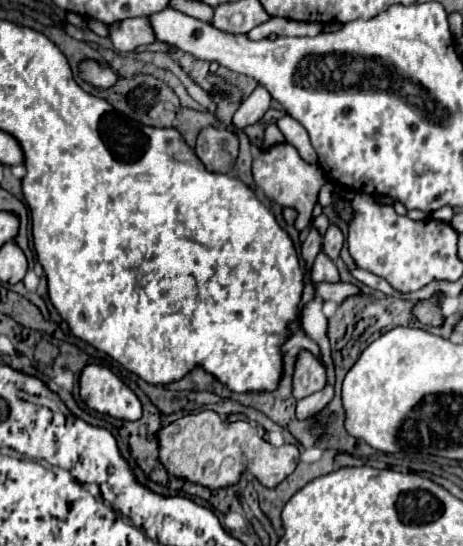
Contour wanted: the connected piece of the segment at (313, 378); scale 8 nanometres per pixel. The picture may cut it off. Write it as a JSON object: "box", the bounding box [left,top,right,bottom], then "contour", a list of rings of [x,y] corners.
{"box":[292,350,326,400],"contour":[[[302,350],[294,364],[294,376],[292,376],[294,398],[302,400],[312,392],[322,390],[324,386],[326,386],[326,370],[322,362],[310,350]]]}

